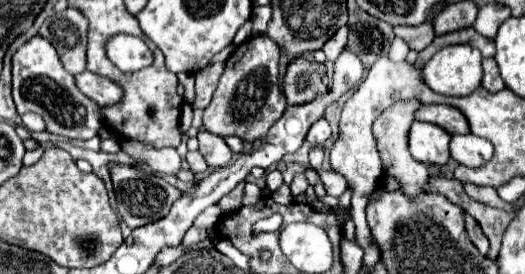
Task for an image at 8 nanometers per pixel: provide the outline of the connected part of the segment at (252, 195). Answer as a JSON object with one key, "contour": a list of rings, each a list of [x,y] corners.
{"contour":[[[245,184],[245,194],[241,200],[241,206],[253,206],[259,202],[259,186],[257,184]]]}

